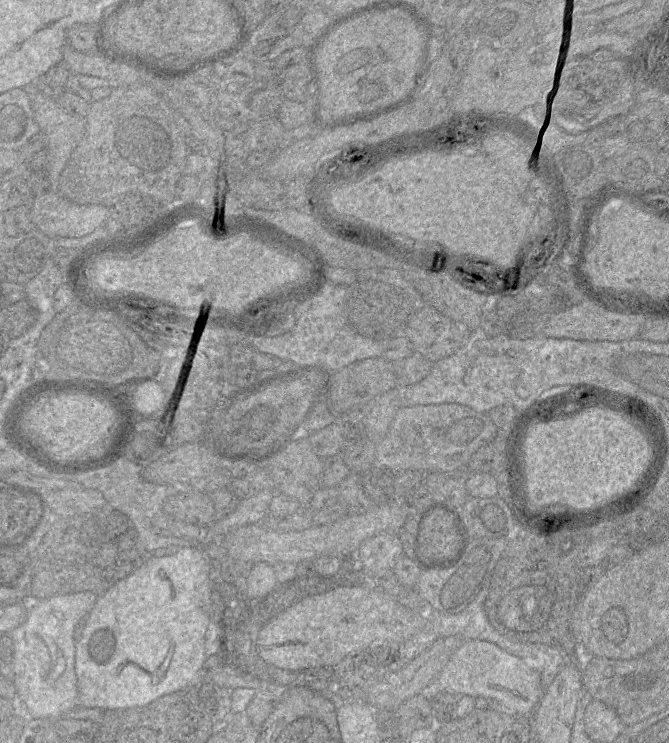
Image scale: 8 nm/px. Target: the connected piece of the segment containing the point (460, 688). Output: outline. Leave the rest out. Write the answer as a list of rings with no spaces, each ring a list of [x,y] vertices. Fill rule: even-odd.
[[[478,639],[463,641],[434,680],[433,690],[495,700],[503,706],[499,712],[525,716],[534,713],[544,694],[540,674],[535,669],[497,644]]]

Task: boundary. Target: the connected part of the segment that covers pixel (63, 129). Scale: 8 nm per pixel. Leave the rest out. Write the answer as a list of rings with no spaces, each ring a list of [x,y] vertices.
[[[34,84],[28,89],[31,107],[34,119],[37,122],[40,131],[47,137],[47,165],[46,172],[50,181],[50,190],[57,191],[58,183],[62,170],[64,169],[72,151],[81,142],[85,134],[86,121],[84,117],[73,116],[65,112],[55,99],[46,96],[34,87]]]

